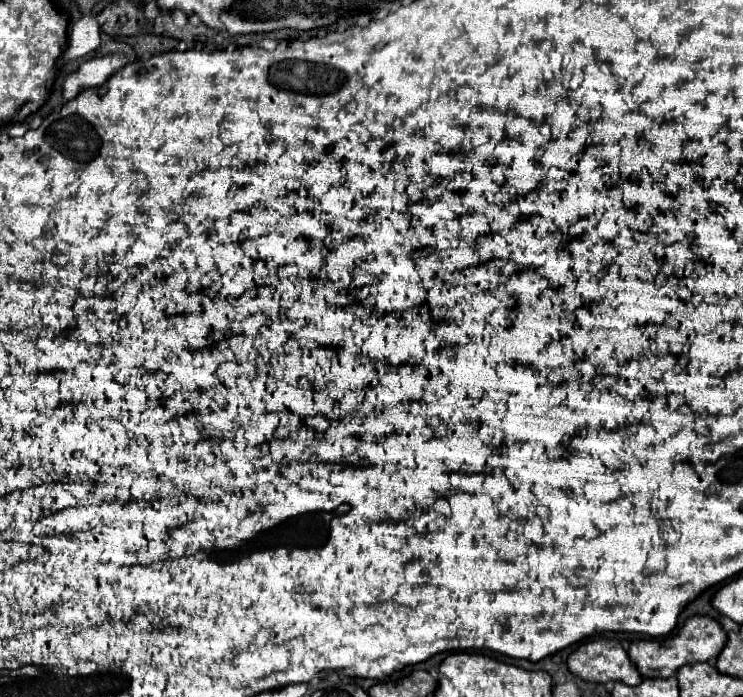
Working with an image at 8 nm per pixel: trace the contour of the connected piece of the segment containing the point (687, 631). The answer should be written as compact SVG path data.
M697 614L687 618L683 628L679 628L675 636L665 636L655 640L635 640L629 644L627 652L643 678L669 678L685 664L697 664L697 662L707 662L711 658L717 658L725 640L727 634L717 620Z

